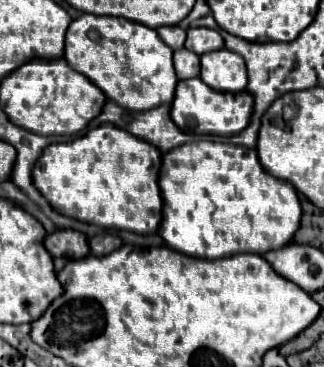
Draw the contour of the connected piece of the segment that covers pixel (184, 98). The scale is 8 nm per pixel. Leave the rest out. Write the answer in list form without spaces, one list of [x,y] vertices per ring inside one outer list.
[[[199,78],[179,80],[175,90],[175,100],[171,104],[171,118],[185,134],[217,134],[217,136],[231,136],[245,130],[251,122],[253,114],[253,94],[247,90],[241,92],[217,92],[209,88]]]

